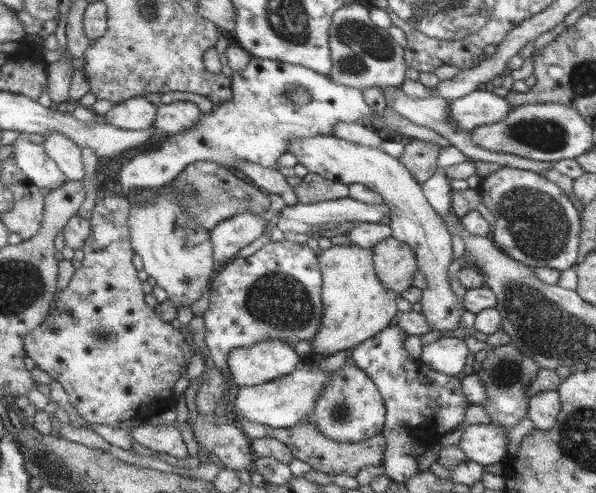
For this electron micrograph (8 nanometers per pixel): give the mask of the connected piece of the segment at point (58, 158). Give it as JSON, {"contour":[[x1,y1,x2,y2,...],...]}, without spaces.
{"contour":[[54,131,43,134,44,152,55,160,63,173,70,181,82,181,84,178,84,167,82,164,81,148,64,134]]}

